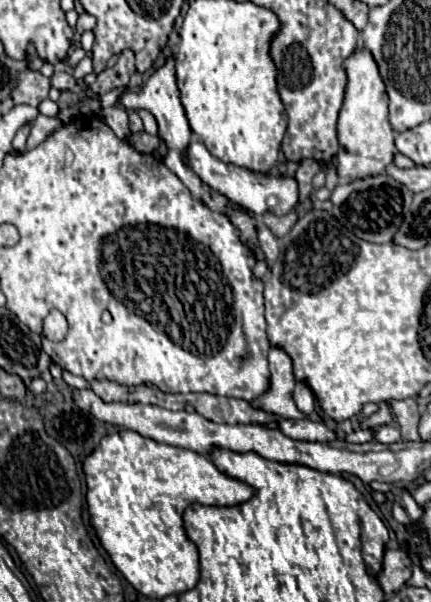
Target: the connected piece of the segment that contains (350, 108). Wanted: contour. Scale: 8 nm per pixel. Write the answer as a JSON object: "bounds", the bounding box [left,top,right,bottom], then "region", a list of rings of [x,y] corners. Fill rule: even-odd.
{"bounds":[335,48,395,178],"region":[[[357,48],[351,56],[343,60],[343,68],[347,72],[347,88],[337,120],[337,138],[341,148],[335,158],[335,164],[339,176],[367,178],[383,172],[385,166],[393,162],[395,134],[387,118],[389,96],[385,92],[385,84],[381,80],[379,68],[369,50]]]}

